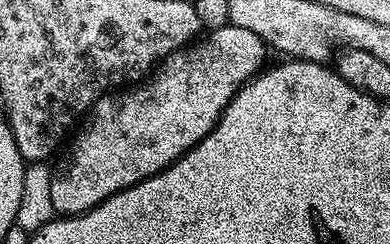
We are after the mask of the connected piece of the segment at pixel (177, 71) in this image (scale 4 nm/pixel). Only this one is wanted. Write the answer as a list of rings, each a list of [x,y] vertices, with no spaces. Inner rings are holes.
[[[229,24],[225,28],[217,28],[210,31],[206,36],[192,41],[181,50],[174,50],[168,58],[163,59],[155,67],[149,80],[140,81],[138,84],[132,85],[122,92],[108,92],[102,98],[97,99],[91,105],[91,109],[87,111],[82,121],[78,123],[77,129],[74,131],[74,134],[76,133],[75,139],[73,139],[73,134],[73,137],[70,139],[70,142],[72,141],[71,147],[68,148],[67,155],[60,160],[59,167],[56,168],[55,175],[51,178],[51,206],[55,209],[54,213],[59,216],[84,214],[86,210],[93,209],[94,206],[101,204],[109,196],[113,196],[117,192],[121,192],[125,188],[129,188],[133,184],[137,184],[141,180],[161,172],[165,167],[174,164],[185,151],[192,150],[219,123],[219,118],[223,114],[224,108],[229,104],[229,100],[233,100],[236,92],[264,69],[265,63],[263,61],[266,60],[267,54],[269,55],[268,47],[253,32],[248,32],[245,28],[237,28]]]

